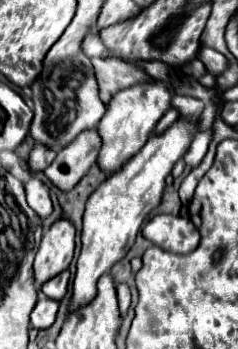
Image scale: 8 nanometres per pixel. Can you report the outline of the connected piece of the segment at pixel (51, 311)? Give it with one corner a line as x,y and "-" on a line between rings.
38,294
38,302
30,314
30,322
34,328
50,328
56,320
58,302
46,298
44,294

